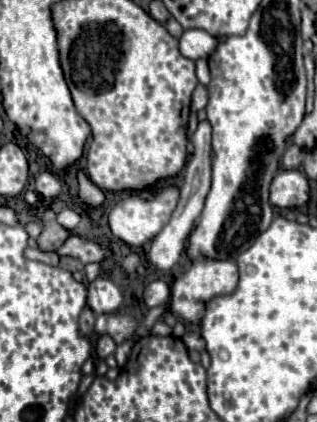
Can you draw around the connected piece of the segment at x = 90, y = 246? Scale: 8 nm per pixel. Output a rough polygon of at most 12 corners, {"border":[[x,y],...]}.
{"border":[[77,235],[57,249],[59,257],[99,263],[107,249]]}

